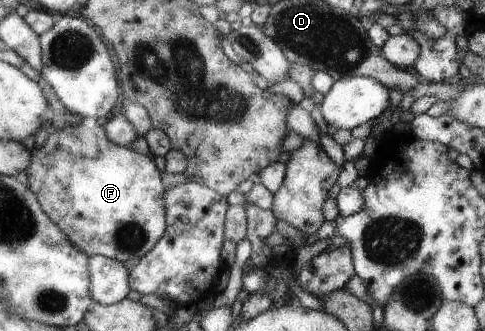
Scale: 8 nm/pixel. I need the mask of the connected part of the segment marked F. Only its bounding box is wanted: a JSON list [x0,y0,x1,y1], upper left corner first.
[26,122,168,263]

